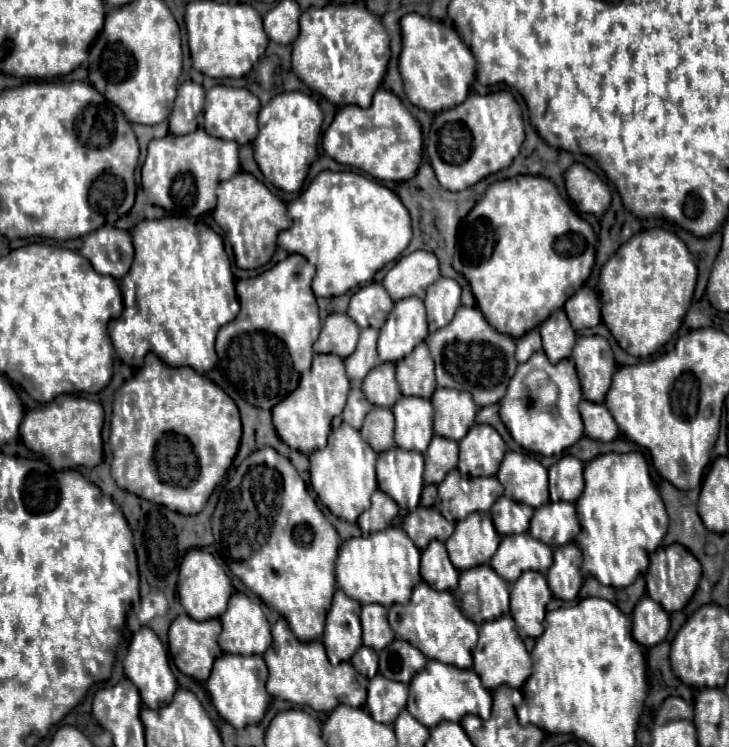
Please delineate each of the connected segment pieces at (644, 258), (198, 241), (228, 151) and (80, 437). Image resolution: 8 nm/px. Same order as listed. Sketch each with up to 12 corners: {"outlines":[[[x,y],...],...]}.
{"outlines":[[[640,231],[600,271],[602,321],[648,357],[680,329],[696,263]],[[208,225],[132,229],[119,359],[208,373],[240,311],[231,262]],[[198,127],[150,141],[152,205],[198,217],[240,169],[238,143]],[[100,403],[26,413],[20,437],[54,469],[102,463]]]}

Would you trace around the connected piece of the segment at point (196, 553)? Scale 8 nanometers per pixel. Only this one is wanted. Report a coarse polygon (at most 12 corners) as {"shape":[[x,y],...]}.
{"shape":[[208,551],[180,563],[178,599],[196,621],[216,619],[230,577]]}

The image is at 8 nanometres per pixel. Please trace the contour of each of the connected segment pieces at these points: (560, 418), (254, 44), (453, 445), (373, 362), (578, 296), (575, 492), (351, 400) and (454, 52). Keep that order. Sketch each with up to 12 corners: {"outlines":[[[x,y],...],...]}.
{"outlines":[[[572,359],[520,363],[500,419],[526,451],[560,455],[584,435]],[[246,3],[186,7],[192,67],[244,77],[266,51]],[[434,435],[424,481],[434,485],[458,465],[458,443]],[[362,329],[356,351],[344,359],[352,387],[382,363],[376,329]],[[582,287],[564,305],[574,329],[600,323],[594,289]],[[572,455],[554,463],[550,493],[576,501],[584,491],[584,463]],[[350,389],[340,421],[360,429],[372,405],[360,389]],[[402,17],[406,97],[460,105],[476,61],[450,21]]]}

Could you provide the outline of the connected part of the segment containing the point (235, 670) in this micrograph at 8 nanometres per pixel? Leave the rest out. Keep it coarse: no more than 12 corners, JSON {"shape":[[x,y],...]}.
{"shape":[[222,655],[206,681],[220,717],[260,723],[270,701],[260,655]]}

